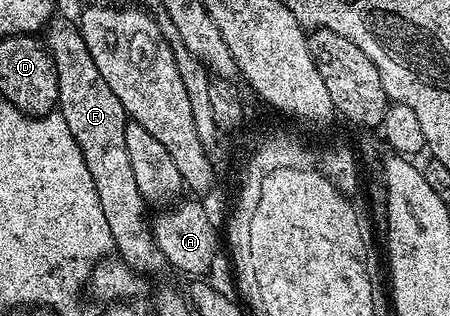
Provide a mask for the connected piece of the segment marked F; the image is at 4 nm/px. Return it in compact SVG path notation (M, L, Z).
M53 18L46 28L46 46L58 73L58 112L69 123L90 169L103 216L113 235L115 254L140 273L149 273L155 267L163 268L162 249L158 249L158 241L154 241L150 215L144 212L146 204L142 193L138 193L138 184L134 182L130 166L126 149L126 125L130 120L122 101L114 97L114 89L110 89L110 85L106 85L106 77L98 73L98 65L94 65L94 57L90 57L90 49L86 49L86 41L82 41L80 28L73 20L71 23L68 19Z

